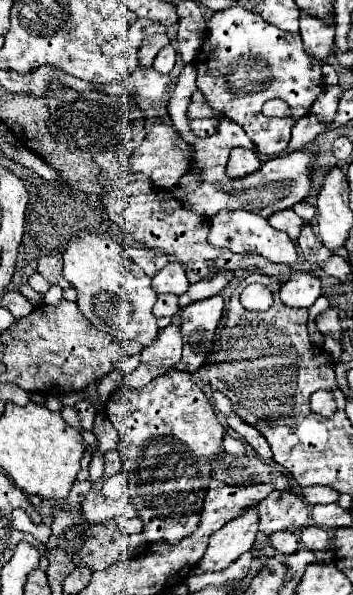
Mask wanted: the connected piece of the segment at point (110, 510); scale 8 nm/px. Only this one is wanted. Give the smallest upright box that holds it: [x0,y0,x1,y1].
[81,484,135,524]

